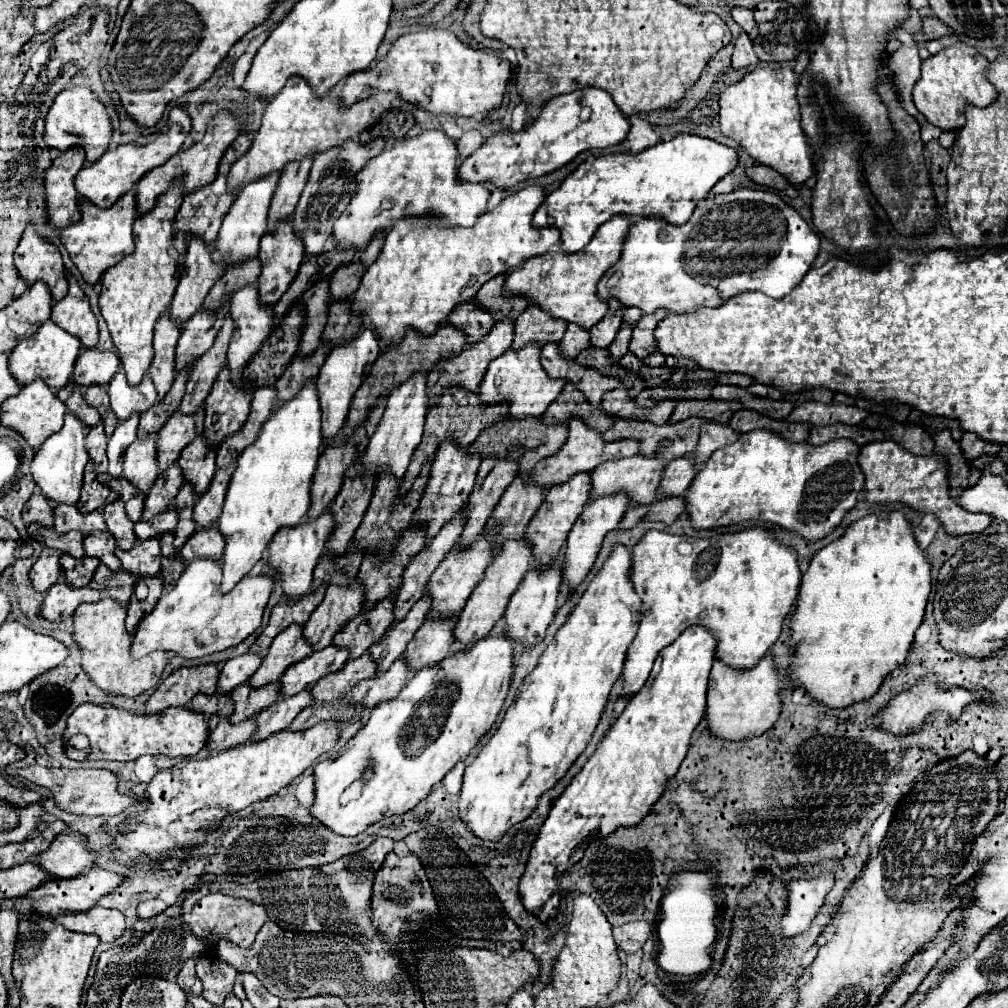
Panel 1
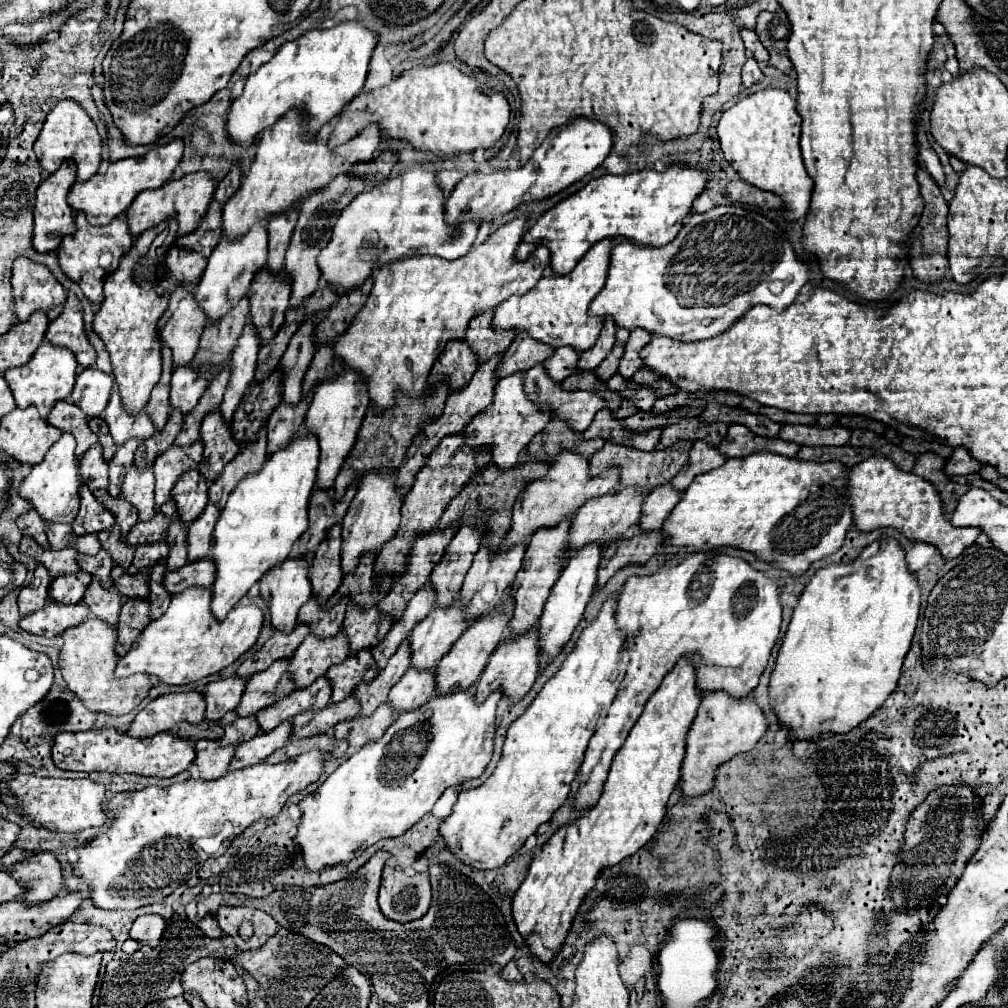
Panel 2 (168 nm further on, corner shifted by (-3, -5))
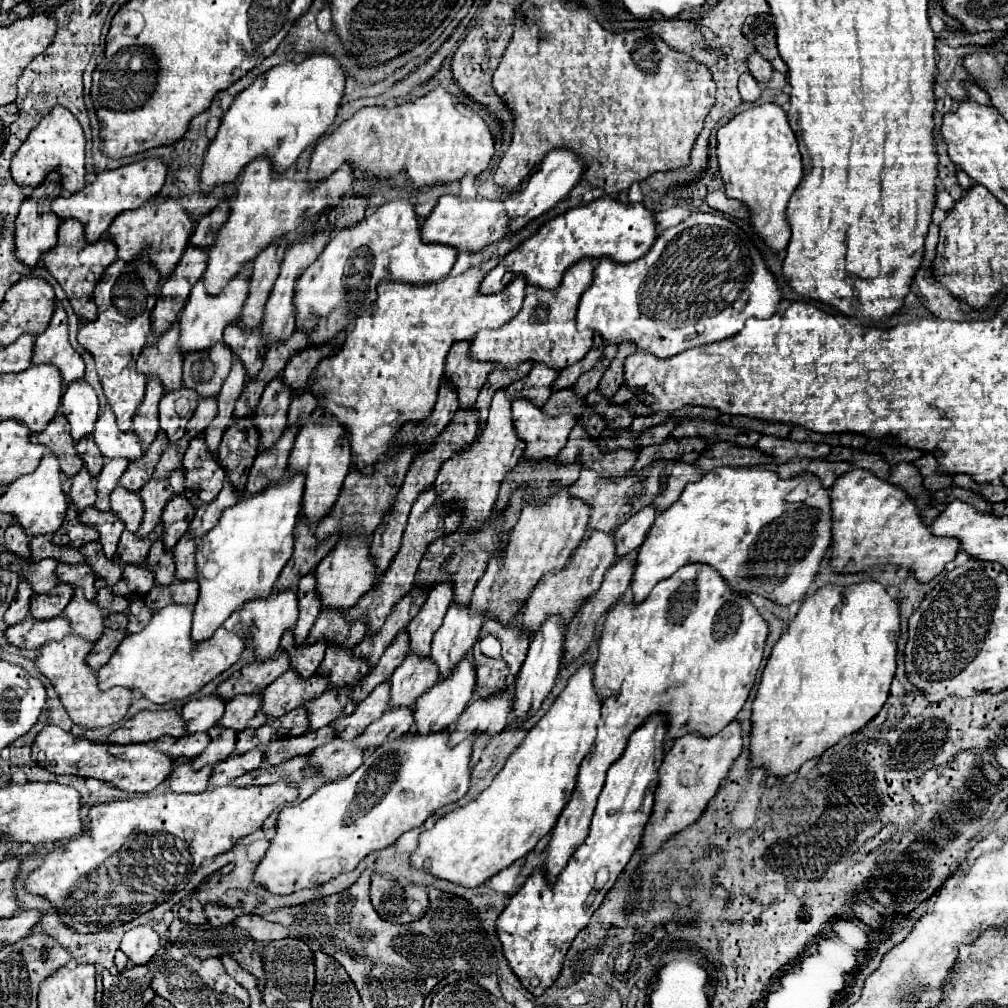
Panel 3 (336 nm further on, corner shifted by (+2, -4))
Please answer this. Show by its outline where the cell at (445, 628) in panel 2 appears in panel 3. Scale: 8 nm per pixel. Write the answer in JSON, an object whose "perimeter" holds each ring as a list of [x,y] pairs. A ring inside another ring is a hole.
{"perimeter":[[[408,652],[404,662],[390,678],[390,706],[412,706],[422,692],[438,682],[438,678],[440,672],[430,656]]]}

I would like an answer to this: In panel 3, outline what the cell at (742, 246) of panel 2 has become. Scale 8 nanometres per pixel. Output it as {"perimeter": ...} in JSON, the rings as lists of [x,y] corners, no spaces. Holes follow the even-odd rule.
{"perimeter":[[[692,212],[688,220],[664,230],[646,256],[628,264],[614,262],[606,256],[600,258],[594,270],[594,282],[580,298],[576,324],[580,330],[590,328],[600,332],[606,344],[632,340],[640,350],[668,358],[688,348],[734,336],[750,316],[770,318],[776,314],[780,300],[778,282],[748,234],[718,212]]]}

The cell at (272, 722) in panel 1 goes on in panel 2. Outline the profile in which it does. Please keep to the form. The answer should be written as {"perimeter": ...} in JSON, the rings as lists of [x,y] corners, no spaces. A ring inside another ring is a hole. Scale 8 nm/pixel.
{"perimeter":[[[285,721],[277,725],[271,733],[259,733],[253,739],[245,741],[245,745],[239,745],[229,765],[229,771],[237,771],[261,763],[265,757],[269,757],[273,751],[281,749],[289,741],[289,729],[291,729],[291,721]]]}

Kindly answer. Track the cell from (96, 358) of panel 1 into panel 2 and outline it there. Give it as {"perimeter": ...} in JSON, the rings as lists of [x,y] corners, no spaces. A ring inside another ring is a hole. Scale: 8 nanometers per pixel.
{"perimeter":[[[83,369],[77,375],[71,401],[81,407],[87,417],[101,417],[113,389],[113,377],[99,369]]]}

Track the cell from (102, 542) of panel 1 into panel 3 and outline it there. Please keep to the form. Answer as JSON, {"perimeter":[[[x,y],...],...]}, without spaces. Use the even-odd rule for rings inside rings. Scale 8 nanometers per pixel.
{"perimeter":[[[82,562],[82,564],[58,564],[56,574],[58,574],[60,582],[80,586],[88,600],[96,598],[96,588],[94,588],[96,574],[94,574],[90,564],[86,564],[86,562]]]}

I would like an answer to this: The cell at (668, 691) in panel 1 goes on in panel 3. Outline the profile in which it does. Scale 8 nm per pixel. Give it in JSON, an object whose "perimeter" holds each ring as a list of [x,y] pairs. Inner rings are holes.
{"perimeter":[[[652,714],[642,726],[638,726],[624,754],[610,766],[606,774],[606,784],[598,798],[596,812],[592,816],[590,832],[584,844],[580,844],[566,868],[552,882],[544,868],[532,870],[524,886],[510,896],[508,906],[498,916],[496,930],[504,948],[504,956],[520,978],[522,986],[528,988],[534,996],[540,996],[544,988],[552,986],[558,978],[566,950],[570,948],[576,934],[588,924],[592,912],[600,906],[606,892],[614,886],[618,874],[626,868],[632,854],[640,846],[644,826],[654,808],[654,792],[658,786],[660,762],[664,760],[668,724],[664,724],[664,714]],[[608,868],[610,876],[604,888],[596,888],[596,872]],[[532,978],[538,978],[540,984],[530,986]]]}

